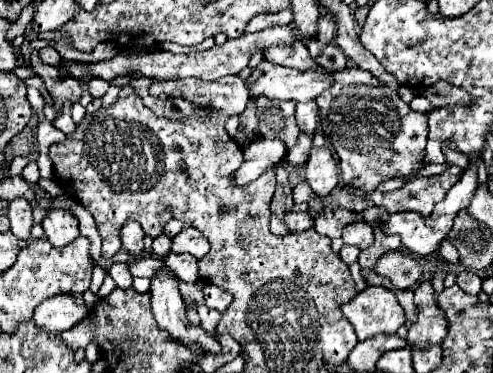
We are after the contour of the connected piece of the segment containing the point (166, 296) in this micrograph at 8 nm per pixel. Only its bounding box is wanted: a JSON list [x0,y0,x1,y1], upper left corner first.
[151,270,221,354]

